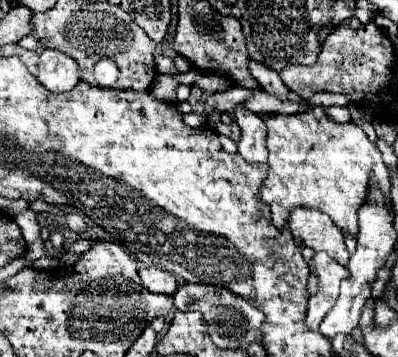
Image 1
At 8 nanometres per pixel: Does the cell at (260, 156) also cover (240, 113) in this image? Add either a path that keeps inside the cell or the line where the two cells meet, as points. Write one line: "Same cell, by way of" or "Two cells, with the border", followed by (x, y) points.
Same cell, by way of (259, 130)

